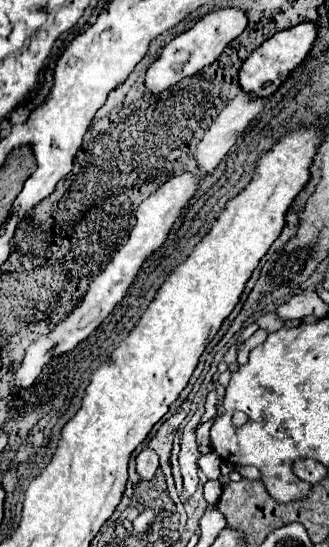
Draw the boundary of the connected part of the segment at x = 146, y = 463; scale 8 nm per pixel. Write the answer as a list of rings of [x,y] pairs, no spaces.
[[[143,448],[137,456],[137,474],[143,480],[149,480],[155,476],[155,470],[159,468],[159,456],[151,448]]]

